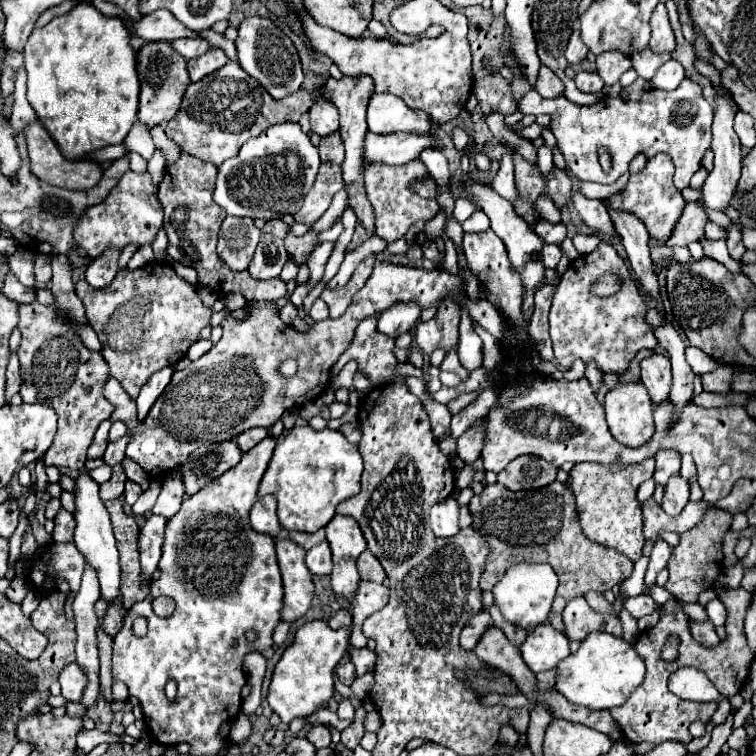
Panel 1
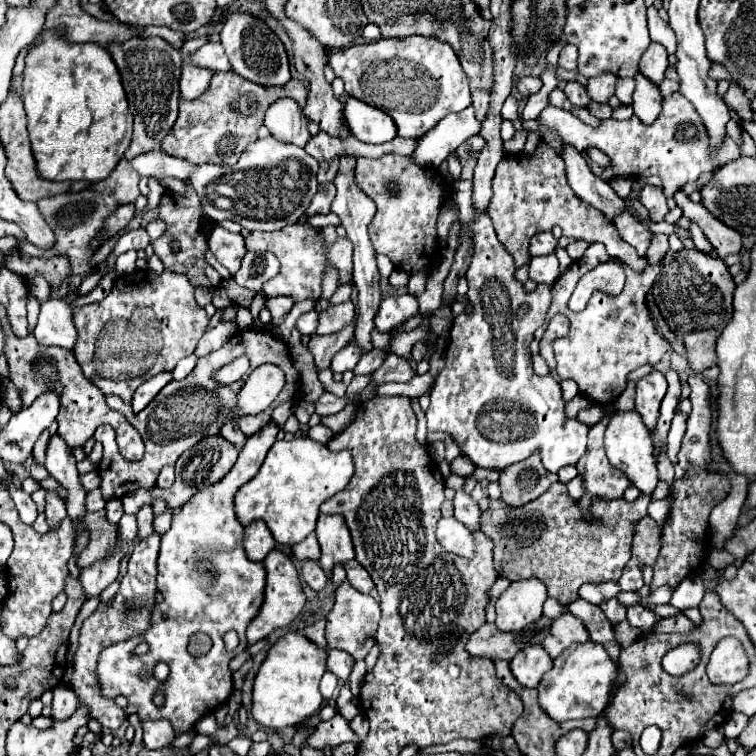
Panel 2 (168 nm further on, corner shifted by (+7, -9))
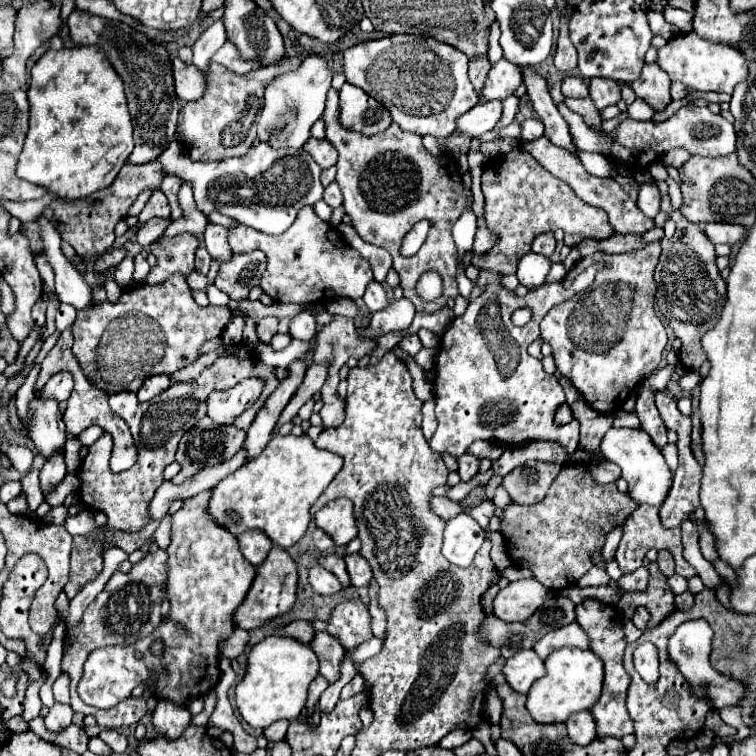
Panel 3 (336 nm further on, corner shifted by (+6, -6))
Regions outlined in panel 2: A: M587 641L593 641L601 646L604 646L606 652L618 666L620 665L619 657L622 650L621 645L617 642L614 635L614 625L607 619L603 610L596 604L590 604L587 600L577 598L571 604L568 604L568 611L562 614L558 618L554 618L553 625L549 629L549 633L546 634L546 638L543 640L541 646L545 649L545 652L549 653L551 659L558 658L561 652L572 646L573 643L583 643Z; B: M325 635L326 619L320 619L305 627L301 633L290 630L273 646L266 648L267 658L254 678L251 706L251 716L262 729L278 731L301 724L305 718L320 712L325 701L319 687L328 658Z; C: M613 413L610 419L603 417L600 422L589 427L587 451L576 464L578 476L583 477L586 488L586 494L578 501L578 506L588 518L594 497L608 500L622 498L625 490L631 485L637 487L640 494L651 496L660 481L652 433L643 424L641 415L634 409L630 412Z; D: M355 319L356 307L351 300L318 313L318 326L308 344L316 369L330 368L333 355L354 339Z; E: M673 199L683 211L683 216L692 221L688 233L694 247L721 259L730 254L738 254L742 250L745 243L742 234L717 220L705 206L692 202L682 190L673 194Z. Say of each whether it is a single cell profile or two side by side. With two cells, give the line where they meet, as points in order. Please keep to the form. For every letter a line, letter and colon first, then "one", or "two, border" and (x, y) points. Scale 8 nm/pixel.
A: two, border (568, 612), (571, 612), (582, 622), (590, 640)
B: two, border (301, 633), (318, 646), (326, 648)
C: two, border (609, 419), (603, 434), (605, 456), (610, 463), (624, 474), (631, 484)
D: two, border (353, 323), (348, 323), (334, 333), (314, 335)
E: two, border (692, 221), (702, 231), (717, 256)

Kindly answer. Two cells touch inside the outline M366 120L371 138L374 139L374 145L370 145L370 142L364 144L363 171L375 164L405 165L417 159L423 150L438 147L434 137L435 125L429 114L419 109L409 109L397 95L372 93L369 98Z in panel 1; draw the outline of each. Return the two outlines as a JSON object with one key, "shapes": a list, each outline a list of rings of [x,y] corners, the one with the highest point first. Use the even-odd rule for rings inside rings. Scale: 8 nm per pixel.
{"shapes":[[[[372,93],[366,120],[370,135],[411,133],[429,136],[434,134],[435,129],[429,114],[419,109],[409,109],[401,97],[390,93]]],[[[373,133],[371,138],[374,139],[374,145],[370,145],[370,142],[364,144],[363,171],[375,164],[405,165],[417,159],[423,150],[438,147],[434,134],[418,136],[411,133]]]]}

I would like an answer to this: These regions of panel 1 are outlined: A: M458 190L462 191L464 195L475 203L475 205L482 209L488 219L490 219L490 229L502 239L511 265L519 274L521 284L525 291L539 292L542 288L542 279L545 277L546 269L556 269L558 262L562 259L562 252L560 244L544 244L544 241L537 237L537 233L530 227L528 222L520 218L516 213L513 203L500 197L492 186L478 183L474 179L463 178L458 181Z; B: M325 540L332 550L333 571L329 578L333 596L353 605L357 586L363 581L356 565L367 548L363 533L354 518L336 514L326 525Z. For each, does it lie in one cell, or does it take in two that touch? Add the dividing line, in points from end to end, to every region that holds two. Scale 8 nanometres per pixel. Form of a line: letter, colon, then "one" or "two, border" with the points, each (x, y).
A: two, border (545, 244), (540, 251), (540, 262), (546, 268)
B: one

